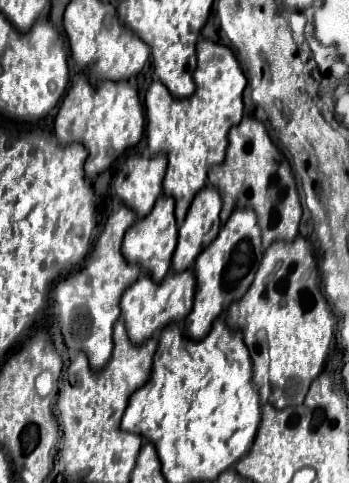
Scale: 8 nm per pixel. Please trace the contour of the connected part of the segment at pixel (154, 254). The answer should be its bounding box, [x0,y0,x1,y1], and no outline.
[122,195,178,281]

